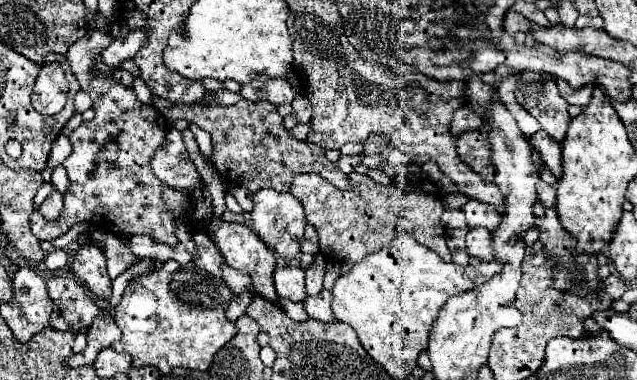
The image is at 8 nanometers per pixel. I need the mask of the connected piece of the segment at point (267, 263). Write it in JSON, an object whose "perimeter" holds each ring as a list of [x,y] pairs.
{"perimeter":[[[222,223],[214,233],[212,233],[212,241],[216,243],[216,247],[220,249],[220,253],[224,255],[226,263],[232,269],[240,269],[246,271],[252,277],[252,287],[256,291],[256,295],[268,299],[268,301],[276,301],[276,289],[274,289],[274,281],[272,281],[272,273],[276,269],[276,261],[272,251],[256,237],[256,233],[252,229],[248,229],[246,225],[238,225],[238,223]]]}

